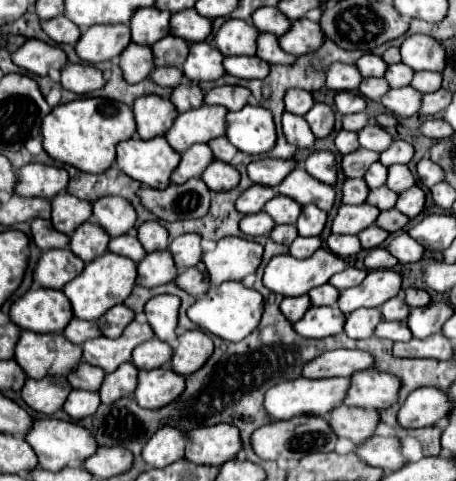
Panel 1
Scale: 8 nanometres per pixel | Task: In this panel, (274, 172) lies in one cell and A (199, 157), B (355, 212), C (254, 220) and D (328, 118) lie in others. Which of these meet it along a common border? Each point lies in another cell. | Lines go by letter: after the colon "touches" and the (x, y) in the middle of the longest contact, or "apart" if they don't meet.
A: apart
B: apart
C: apart
D: apart

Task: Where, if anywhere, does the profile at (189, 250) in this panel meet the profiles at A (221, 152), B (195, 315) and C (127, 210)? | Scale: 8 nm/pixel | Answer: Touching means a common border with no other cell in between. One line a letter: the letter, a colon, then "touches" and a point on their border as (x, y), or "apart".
A: apart
B: apart
C: apart

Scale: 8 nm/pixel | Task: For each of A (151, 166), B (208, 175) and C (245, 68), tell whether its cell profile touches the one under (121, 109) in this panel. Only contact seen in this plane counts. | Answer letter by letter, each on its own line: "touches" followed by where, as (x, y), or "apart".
A: touches (120, 143)
B: apart
C: apart

